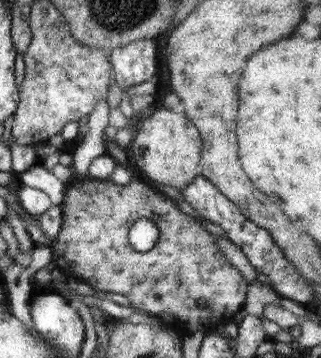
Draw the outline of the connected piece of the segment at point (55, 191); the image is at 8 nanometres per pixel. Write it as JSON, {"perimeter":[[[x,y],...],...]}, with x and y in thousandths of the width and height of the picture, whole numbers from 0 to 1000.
{"perimeter":[[[131,455],[53,486],[53,497],[69,517],[140,536],[156,550],[162,573],[181,575],[199,561],[212,511],[187,506],[168,483],[137,469]]]}

